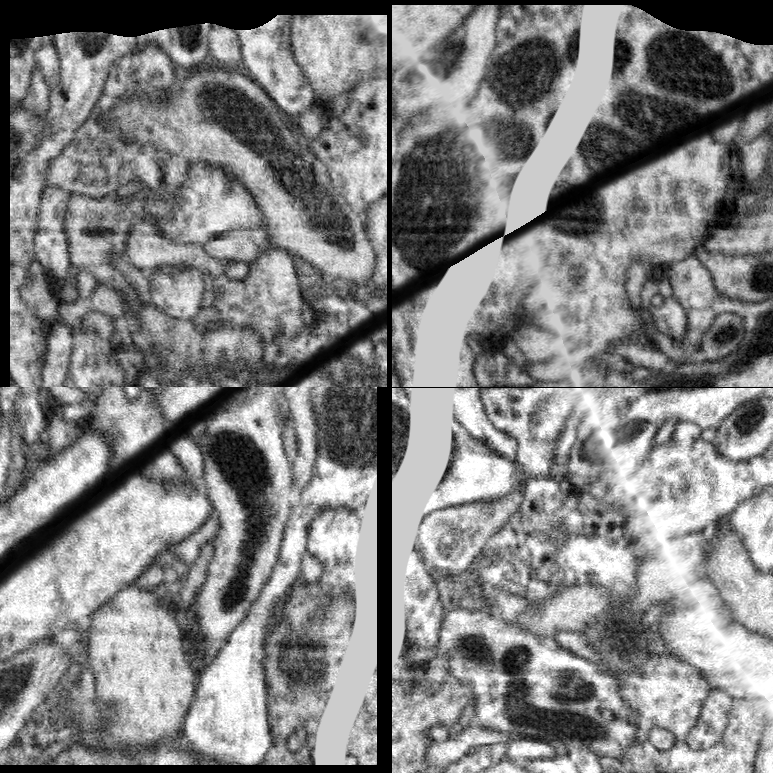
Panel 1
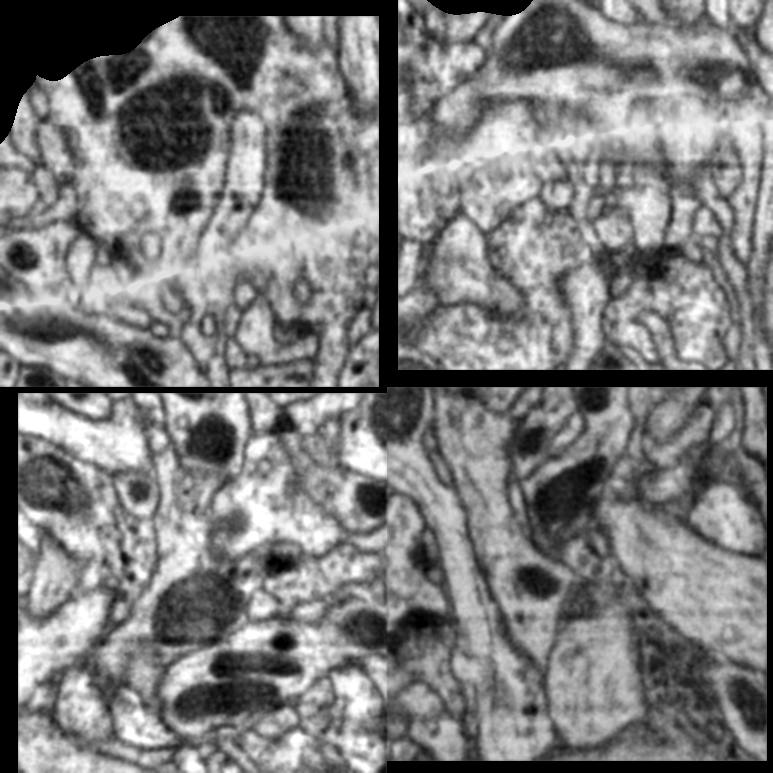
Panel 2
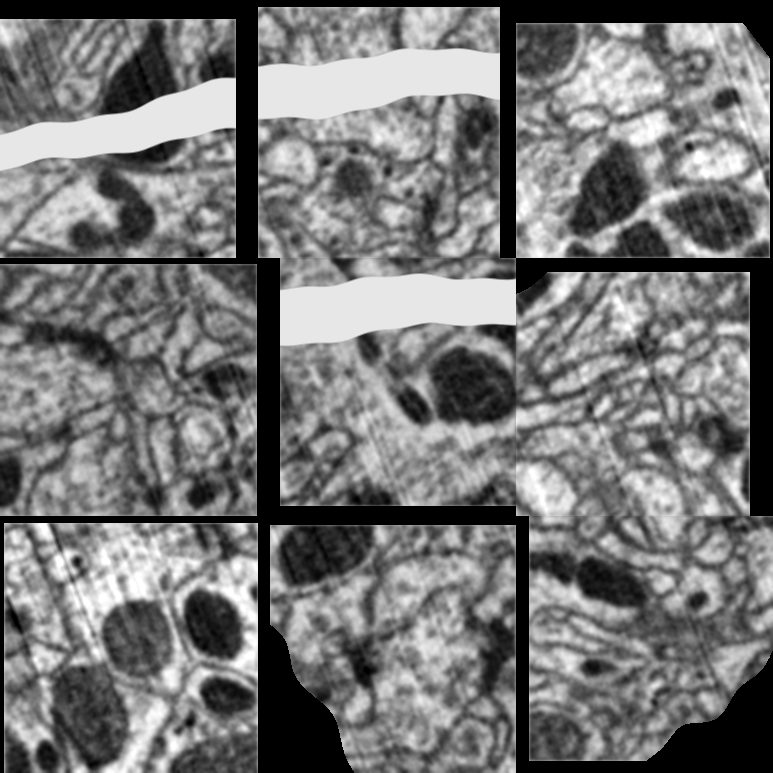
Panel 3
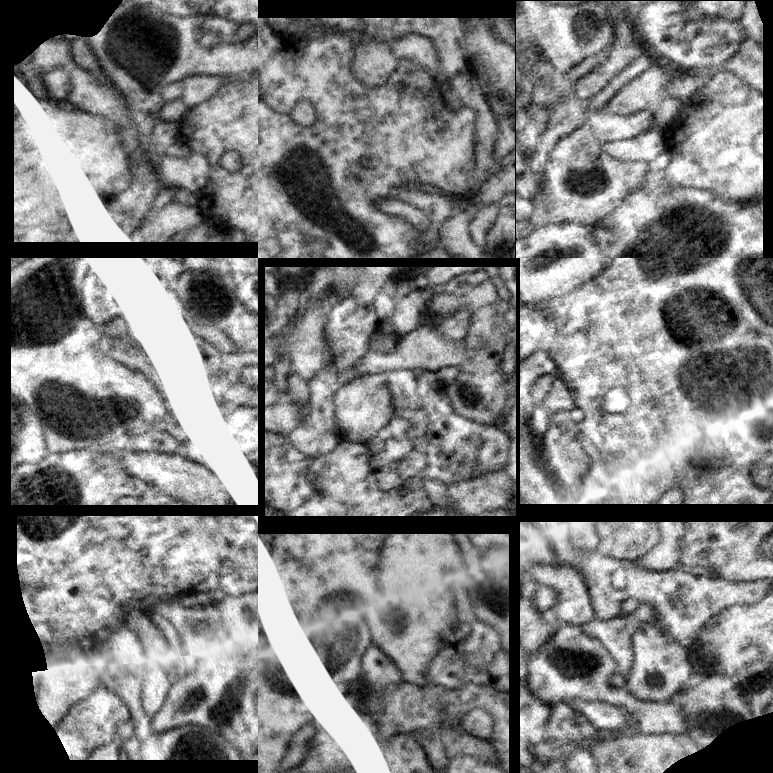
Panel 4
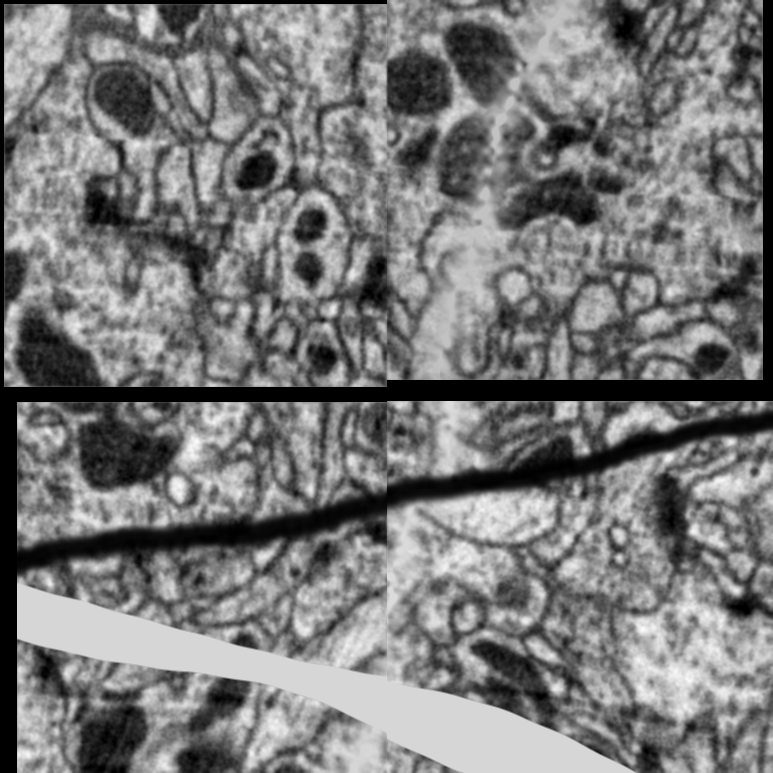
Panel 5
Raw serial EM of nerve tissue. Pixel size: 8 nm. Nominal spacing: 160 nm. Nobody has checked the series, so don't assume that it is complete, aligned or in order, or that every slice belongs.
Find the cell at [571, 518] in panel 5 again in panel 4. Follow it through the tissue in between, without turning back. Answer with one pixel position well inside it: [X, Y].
[479, 658]

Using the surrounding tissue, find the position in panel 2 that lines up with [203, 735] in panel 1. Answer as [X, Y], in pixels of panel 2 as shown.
[537, 708]

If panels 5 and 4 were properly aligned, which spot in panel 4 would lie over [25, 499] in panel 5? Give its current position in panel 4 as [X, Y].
[234, 87]

